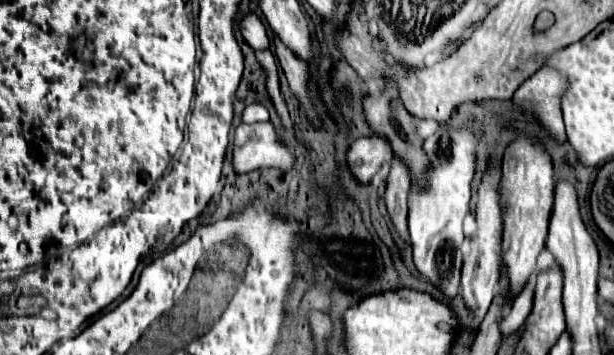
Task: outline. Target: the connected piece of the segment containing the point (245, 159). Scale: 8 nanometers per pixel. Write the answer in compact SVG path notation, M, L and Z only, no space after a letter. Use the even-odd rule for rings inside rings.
M271 122L239 124L233 138L233 170L235 174L249 174L263 166L293 168L295 158L281 144Z

